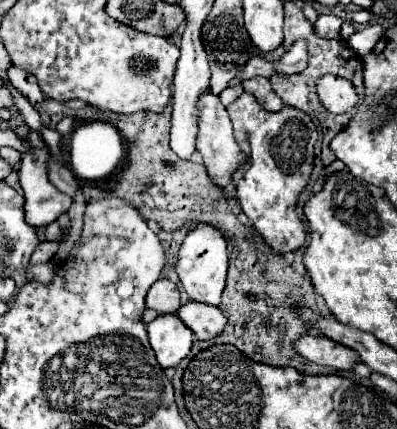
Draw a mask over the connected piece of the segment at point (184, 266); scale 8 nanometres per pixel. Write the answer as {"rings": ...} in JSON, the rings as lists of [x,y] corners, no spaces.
{"rings":[[[196,225],[184,239],[180,251],[178,251],[178,263],[176,273],[180,277],[180,283],[188,297],[198,303],[208,305],[220,305],[220,295],[226,285],[226,271],[228,271],[228,249],[224,235],[210,227],[210,225]]]}

